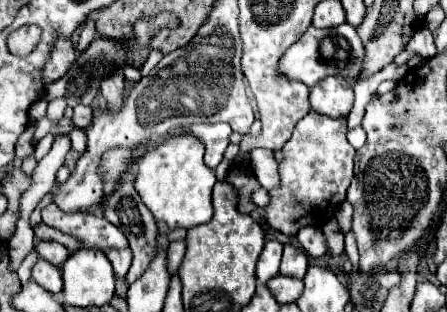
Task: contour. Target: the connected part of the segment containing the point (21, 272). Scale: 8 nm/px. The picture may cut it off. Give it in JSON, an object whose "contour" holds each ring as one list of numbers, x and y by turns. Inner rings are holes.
{"contour":[[31,250,31,254,23,260,23,264,17,270,17,276,19,276,21,282,29,282,31,280,31,266,35,264,35,260,37,260,37,254,35,254,35,250]]}

